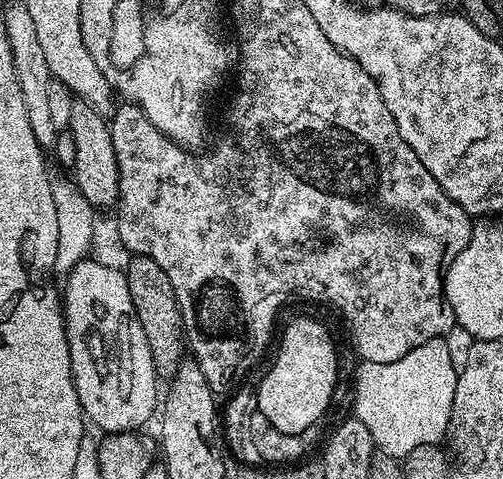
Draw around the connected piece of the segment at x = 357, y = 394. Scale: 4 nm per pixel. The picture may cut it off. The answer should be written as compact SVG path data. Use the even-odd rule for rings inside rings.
M444 338L411 349L399 361L362 362L355 371L351 407L355 417L371 429L376 450L403 457L419 445L440 444L449 434L451 405L455 401L457 370L451 365Z

